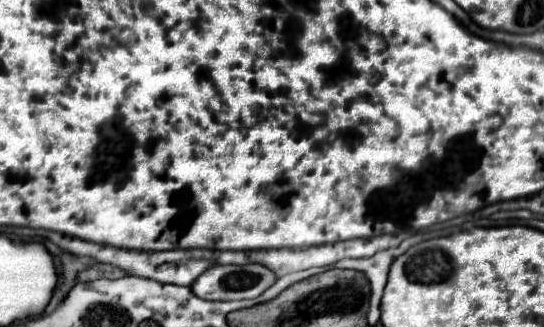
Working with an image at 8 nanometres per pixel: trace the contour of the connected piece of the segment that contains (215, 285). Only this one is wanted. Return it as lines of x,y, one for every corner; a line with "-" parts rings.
216,265
204,271
192,291
206,301
232,301
254,299
276,283
274,271
266,265

